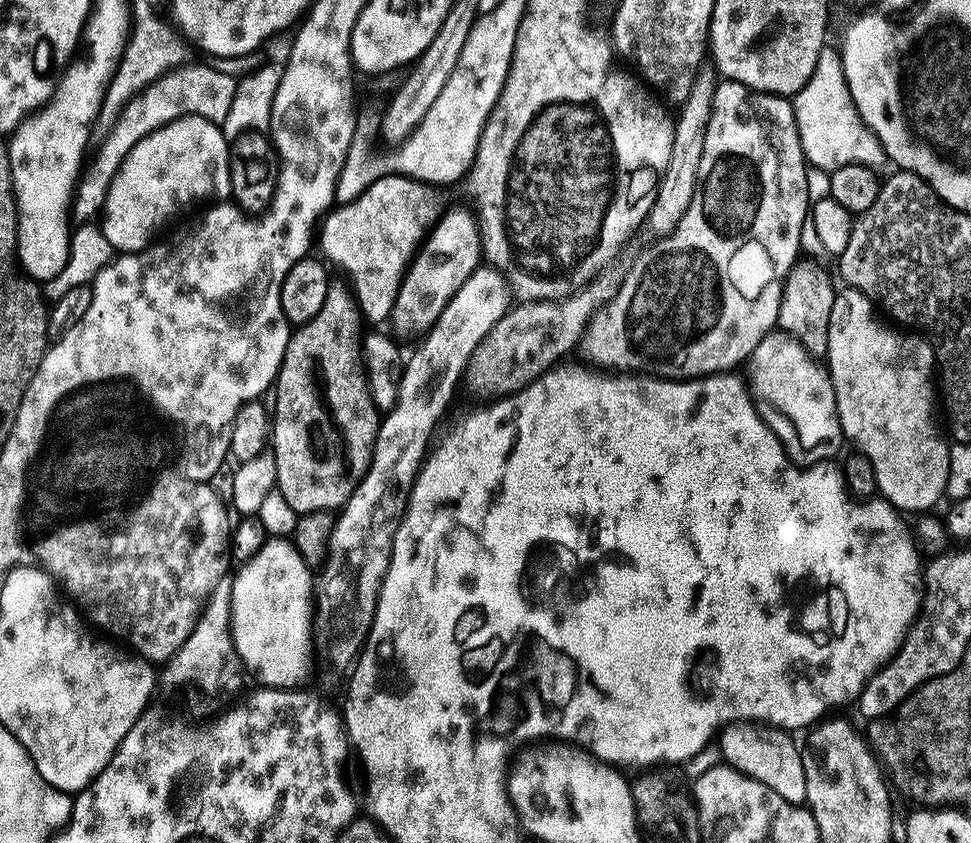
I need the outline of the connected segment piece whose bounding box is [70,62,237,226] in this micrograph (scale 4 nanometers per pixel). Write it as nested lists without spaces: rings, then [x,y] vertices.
[[[190,62],[161,75],[161,77],[143,89],[141,93],[133,97],[121,111],[115,123],[109,127],[109,130],[106,132],[107,136],[97,150],[93,160],[91,157],[85,170],[81,173],[81,178],[77,183],[77,193],[73,196],[73,203],[70,209],[71,223],[76,226],[91,223],[103,211],[106,194],[109,193],[110,183],[113,182],[118,168],[125,161],[126,155],[130,150],[147,134],[153,133],[154,130],[160,129],[163,124],[168,124],[170,121],[174,121],[182,116],[200,116],[222,124],[232,106],[236,83],[237,77],[218,72],[209,63],[194,64],[194,62]]]

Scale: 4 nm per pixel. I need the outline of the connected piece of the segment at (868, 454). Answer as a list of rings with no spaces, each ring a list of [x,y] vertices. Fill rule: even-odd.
[[[847,286],[841,287],[834,298],[834,310],[830,310],[830,338],[828,339],[828,354],[826,357],[826,367],[836,395],[836,405],[838,406],[838,418],[844,431],[844,439],[855,451],[861,452],[866,458],[870,458],[871,465],[874,466],[874,478],[879,495],[883,499],[891,502],[894,507],[899,508],[901,513],[924,514],[932,508],[940,499],[945,499],[948,490],[948,475],[950,474],[950,447],[949,437],[940,429],[940,420],[936,417],[938,412],[938,361],[936,350],[931,340],[923,334],[917,334],[912,330],[901,330],[893,326],[878,311],[877,305],[872,303],[872,299],[866,294],[862,294],[856,288]]]

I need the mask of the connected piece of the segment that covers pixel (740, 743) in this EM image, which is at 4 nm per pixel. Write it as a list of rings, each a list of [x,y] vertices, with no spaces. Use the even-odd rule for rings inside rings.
[[[741,722],[739,724],[729,724],[723,729],[718,736],[718,745],[720,744],[720,752],[723,763],[729,768],[736,768],[743,776],[754,778],[758,782],[762,782],[766,786],[770,786],[770,790],[774,790],[774,794],[782,794],[782,798],[786,798],[786,802],[791,804],[803,805],[806,801],[806,774],[802,770],[802,751],[801,745],[791,740],[789,733],[783,728],[773,728],[755,722]]]

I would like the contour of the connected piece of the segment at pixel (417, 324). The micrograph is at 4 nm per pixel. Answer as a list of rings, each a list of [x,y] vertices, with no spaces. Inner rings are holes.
[[[452,208],[449,212],[447,209],[432,225],[424,243],[409,264],[390,317],[390,324],[396,327],[397,337],[419,337],[432,328],[462,282],[466,282],[466,278],[470,278],[470,274],[481,267],[484,243],[480,237],[480,222],[477,213],[469,208]]]

